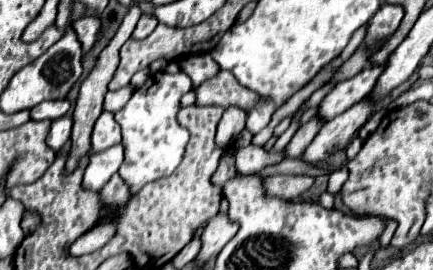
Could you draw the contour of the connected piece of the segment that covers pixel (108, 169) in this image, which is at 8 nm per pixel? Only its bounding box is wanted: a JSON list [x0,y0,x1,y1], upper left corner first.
[83,144,123,192]

